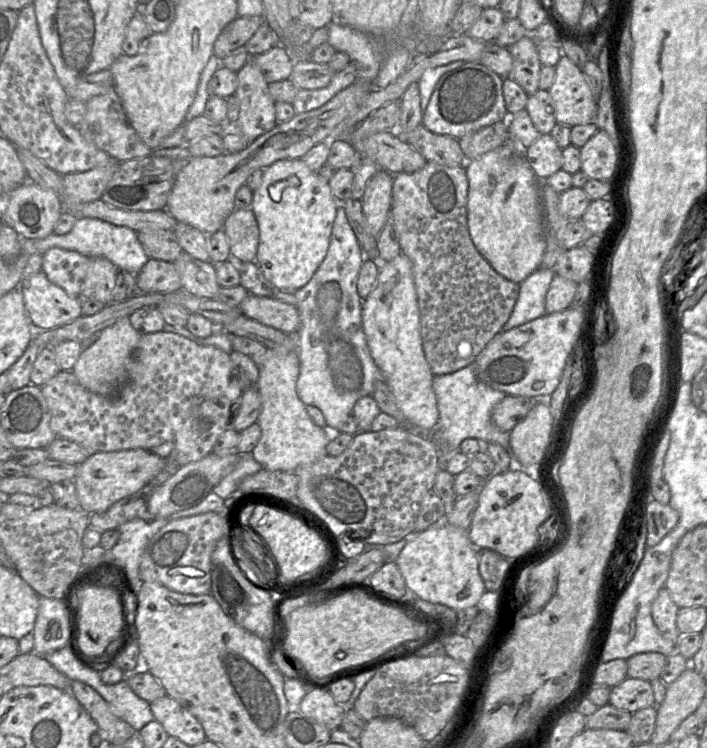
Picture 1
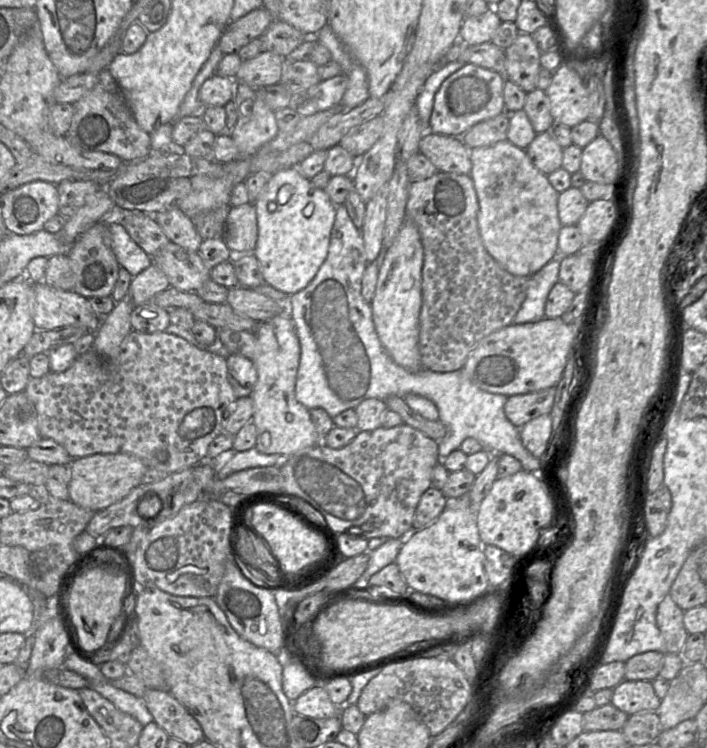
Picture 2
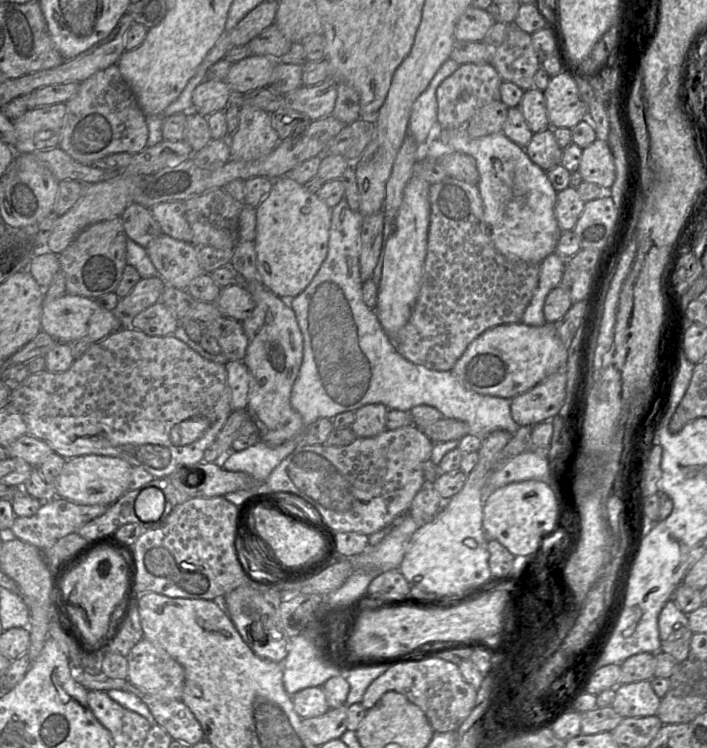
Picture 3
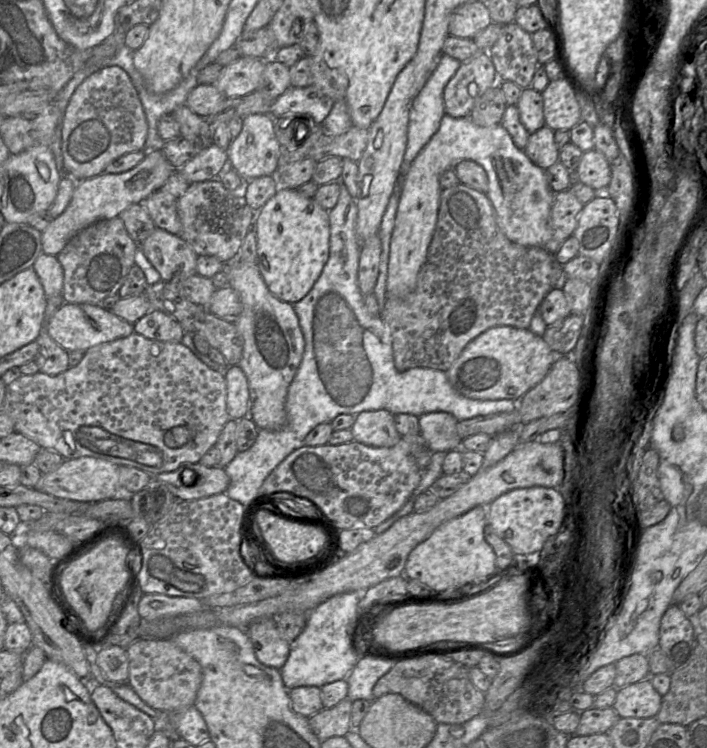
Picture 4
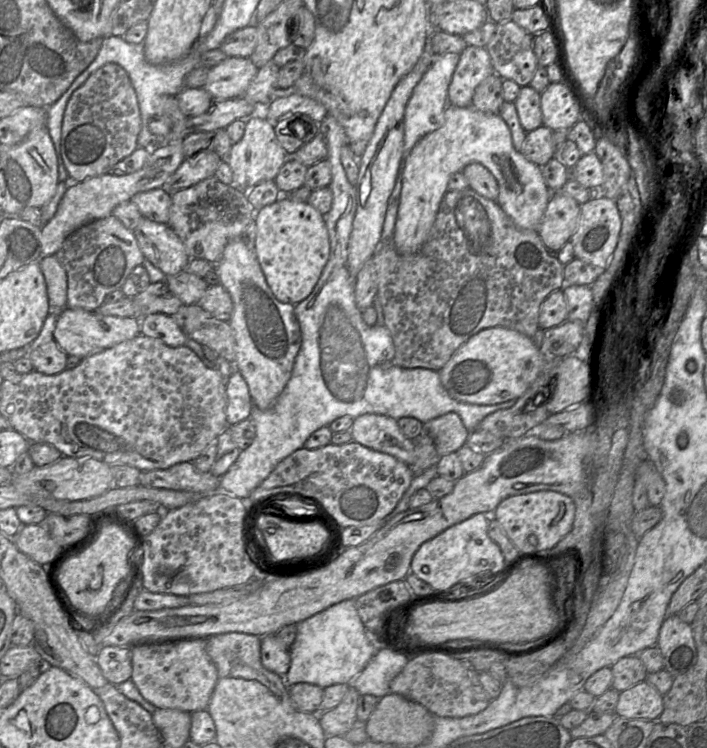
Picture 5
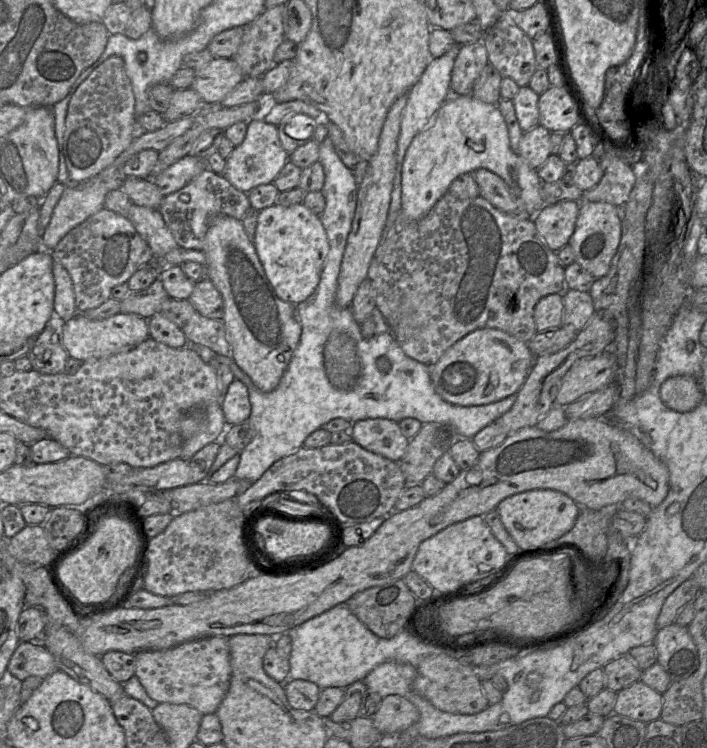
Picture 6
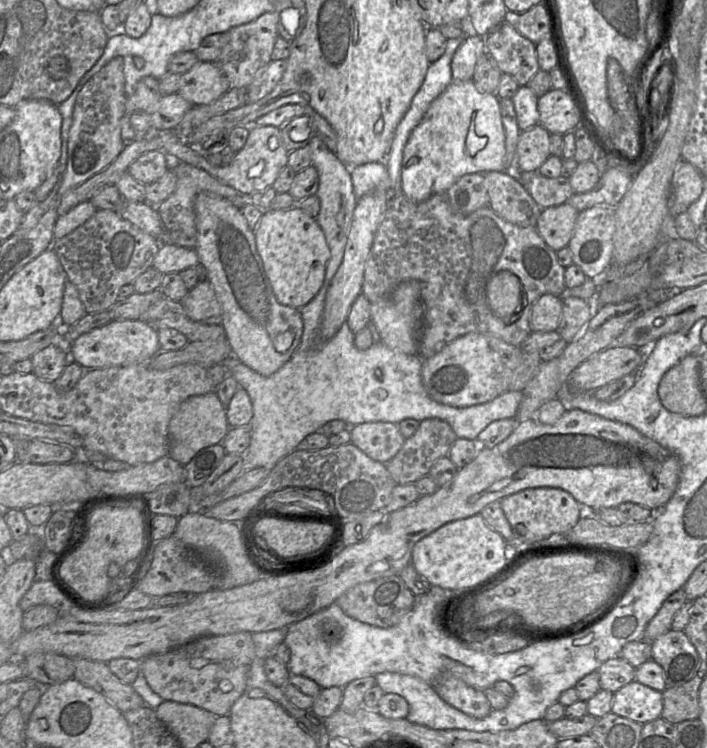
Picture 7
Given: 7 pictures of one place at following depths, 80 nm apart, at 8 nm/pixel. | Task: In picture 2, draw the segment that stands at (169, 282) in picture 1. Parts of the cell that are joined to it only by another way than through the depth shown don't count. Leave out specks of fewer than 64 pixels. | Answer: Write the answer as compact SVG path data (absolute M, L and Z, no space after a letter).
M152 263L147 269L133 277L130 284L134 308L137 308L150 300L158 293L170 287L165 273Z

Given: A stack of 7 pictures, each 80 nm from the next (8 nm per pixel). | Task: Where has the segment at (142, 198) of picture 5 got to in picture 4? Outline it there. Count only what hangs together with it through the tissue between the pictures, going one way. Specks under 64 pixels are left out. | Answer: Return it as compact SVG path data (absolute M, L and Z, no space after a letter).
M158 190L143 199L140 205L147 211L156 228L180 237L182 224L178 216L175 196Z

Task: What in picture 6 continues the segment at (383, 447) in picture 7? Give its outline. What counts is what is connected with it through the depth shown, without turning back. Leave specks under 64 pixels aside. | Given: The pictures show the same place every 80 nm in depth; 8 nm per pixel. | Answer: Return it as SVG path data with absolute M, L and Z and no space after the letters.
M385 418L359 420L350 429L352 441L362 448L398 462L409 445L399 423Z

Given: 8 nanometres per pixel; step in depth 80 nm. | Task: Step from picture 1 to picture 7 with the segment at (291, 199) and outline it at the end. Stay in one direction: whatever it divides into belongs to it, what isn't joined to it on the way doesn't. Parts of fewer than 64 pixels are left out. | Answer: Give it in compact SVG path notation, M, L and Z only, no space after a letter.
M299 205L282 210L263 210L254 230L257 252L279 303L300 309L320 291L330 250L315 218Z

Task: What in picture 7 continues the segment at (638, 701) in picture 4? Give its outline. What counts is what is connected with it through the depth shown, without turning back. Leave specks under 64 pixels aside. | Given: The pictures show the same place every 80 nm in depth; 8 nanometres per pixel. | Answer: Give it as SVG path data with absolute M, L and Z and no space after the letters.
M636 680L613 695L611 712L643 725L661 717L662 710L662 692Z

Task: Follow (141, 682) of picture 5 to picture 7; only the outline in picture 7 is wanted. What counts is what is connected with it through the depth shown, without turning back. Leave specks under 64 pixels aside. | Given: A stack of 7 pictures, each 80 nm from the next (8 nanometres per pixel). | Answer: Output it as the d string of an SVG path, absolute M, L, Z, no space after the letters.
M252 633L200 637L169 652L146 657L140 661L140 670L150 688L165 701L191 704L225 716L246 687L247 673L255 657Z

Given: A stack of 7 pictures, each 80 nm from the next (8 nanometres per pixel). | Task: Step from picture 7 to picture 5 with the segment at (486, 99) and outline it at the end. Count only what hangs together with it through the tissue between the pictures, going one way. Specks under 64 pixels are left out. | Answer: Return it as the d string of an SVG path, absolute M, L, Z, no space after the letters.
M449 104L444 111L444 124L421 138L406 159L393 234L399 254L412 254L423 245L440 202L448 191L450 176L470 163L480 163L494 175L499 186L496 202L518 227L537 229L553 193L545 182L541 167L514 148L510 129L499 114L486 113L472 105L457 107Z

